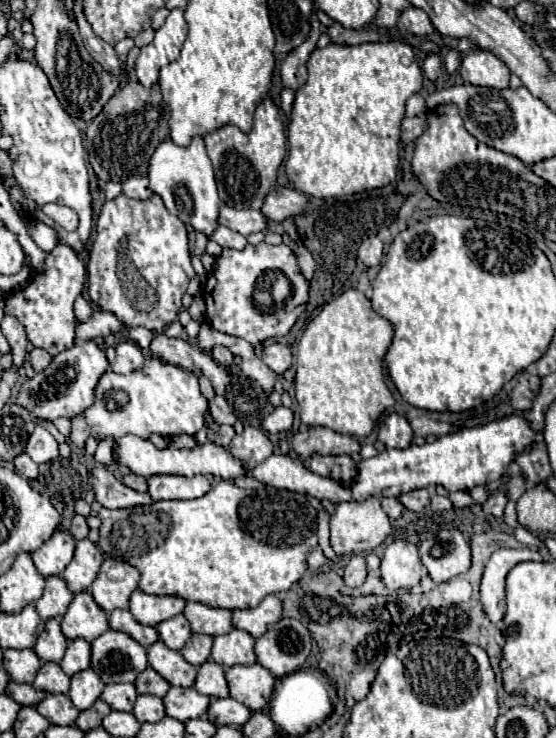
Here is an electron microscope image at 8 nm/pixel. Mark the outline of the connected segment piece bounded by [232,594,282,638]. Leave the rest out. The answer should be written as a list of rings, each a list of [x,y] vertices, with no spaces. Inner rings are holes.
[[[274,594],[266,596],[256,608],[232,612],[234,628],[246,630],[254,638],[260,638],[266,632],[266,626],[276,624],[280,618],[282,618],[282,600]]]

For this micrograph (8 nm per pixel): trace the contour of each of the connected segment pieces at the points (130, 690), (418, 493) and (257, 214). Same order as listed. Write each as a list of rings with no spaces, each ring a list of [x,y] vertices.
[[[114,684],[114,686],[106,686],[102,696],[104,702],[108,702],[114,710],[124,710],[130,712],[134,708],[134,702],[138,698],[136,686],[134,684]]]
[[[424,488],[422,490],[412,490],[410,494],[402,494],[398,500],[402,502],[402,506],[406,506],[412,512],[422,512],[430,504],[428,490],[424,490]]]
[[[224,206],[220,210],[218,222],[230,230],[238,230],[244,236],[266,228],[266,218],[260,210],[234,210],[232,206]]]

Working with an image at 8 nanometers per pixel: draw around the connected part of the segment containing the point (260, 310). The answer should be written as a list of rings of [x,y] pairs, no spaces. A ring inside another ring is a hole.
[[[260,242],[256,246],[248,244],[244,250],[232,250],[224,248],[220,258],[216,260],[216,288],[212,290],[214,308],[206,308],[206,320],[210,320],[210,326],[218,332],[238,336],[248,340],[252,346],[260,346],[268,338],[280,338],[288,334],[288,330],[294,326],[296,318],[306,308],[306,290],[308,282],[304,280],[296,254],[286,244],[266,244]],[[272,270],[272,280],[268,284],[256,284],[260,276],[268,274]],[[256,288],[268,288],[272,304],[256,304],[254,292]]]

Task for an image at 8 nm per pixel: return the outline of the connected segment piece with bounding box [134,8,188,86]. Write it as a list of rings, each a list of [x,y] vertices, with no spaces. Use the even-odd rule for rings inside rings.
[[[180,8],[172,10],[164,22],[164,26],[154,34],[154,40],[140,48],[136,58],[136,76],[142,86],[152,86],[158,82],[158,70],[168,62],[176,60],[180,48],[186,40],[188,24],[184,20],[184,12]]]

